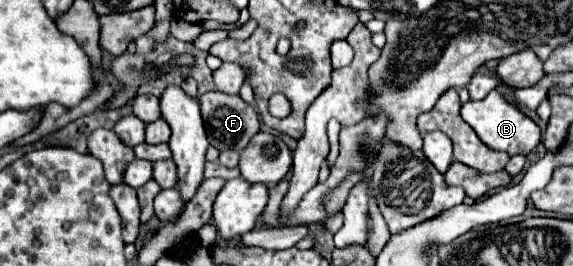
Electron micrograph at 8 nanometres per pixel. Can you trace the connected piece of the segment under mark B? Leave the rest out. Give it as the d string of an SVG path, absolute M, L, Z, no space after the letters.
M499 90L489 92L479 102L469 100L467 104L463 104L461 118L475 130L475 134L479 136L479 140L483 144L487 144L493 150L503 150L511 156L515 156L515 154L527 156L531 150L535 150L535 146L541 140L541 128L529 116L525 116L517 106L507 102Z

